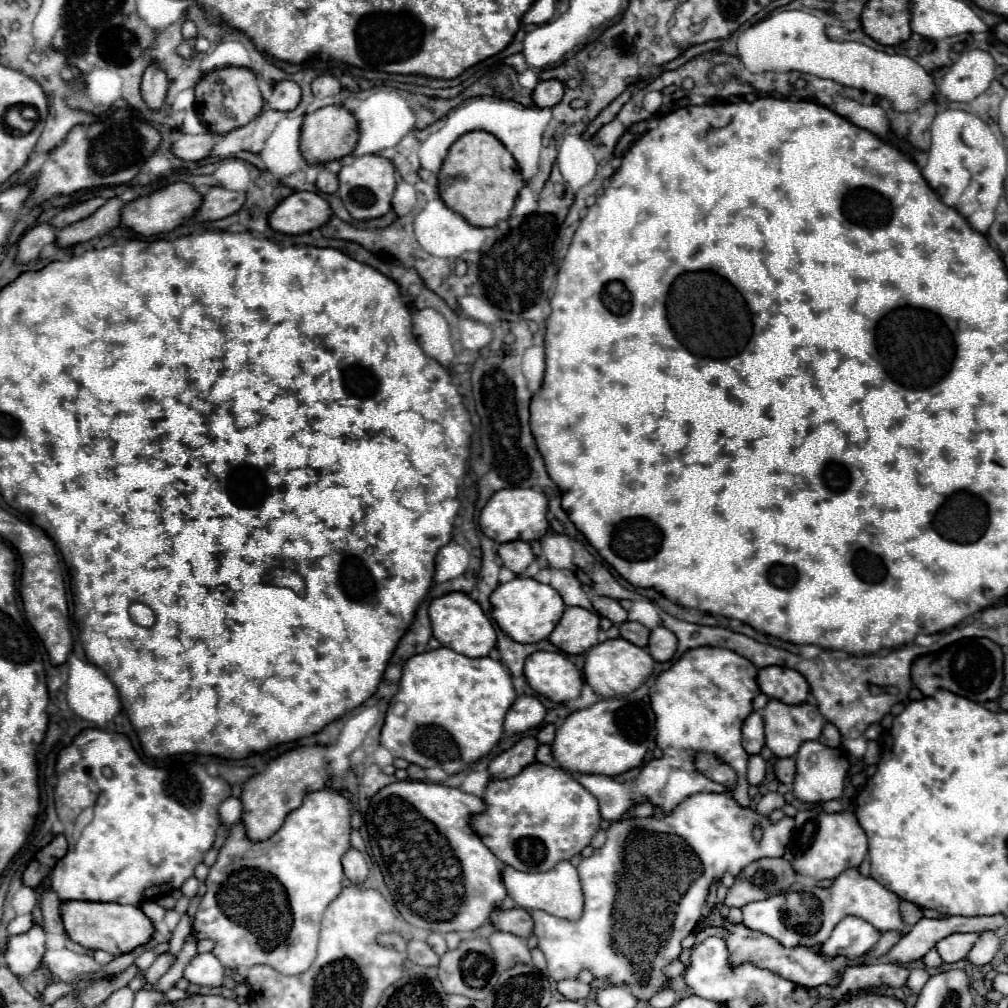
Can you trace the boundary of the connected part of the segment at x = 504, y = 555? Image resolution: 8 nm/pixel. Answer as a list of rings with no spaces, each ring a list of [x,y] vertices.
[[[504,542],[498,546],[498,554],[504,566],[510,568],[514,574],[524,572],[536,558],[528,542]]]

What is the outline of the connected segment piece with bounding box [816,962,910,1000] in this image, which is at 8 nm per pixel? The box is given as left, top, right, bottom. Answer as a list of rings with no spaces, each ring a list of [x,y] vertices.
[[[874,962],[874,964],[864,964],[864,966],[852,966],[844,972],[844,980],[840,986],[830,988],[830,986],[816,987],[816,994],[822,998],[844,998],[846,994],[854,994],[858,990],[868,990],[876,988],[880,984],[884,986],[904,986],[910,970],[902,964],[896,962]]]

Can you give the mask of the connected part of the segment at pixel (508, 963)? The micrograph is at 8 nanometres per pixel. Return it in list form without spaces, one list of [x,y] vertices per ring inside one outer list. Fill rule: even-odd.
[[[494,932],[488,942],[490,942],[494,956],[502,968],[512,968],[516,964],[532,962],[530,948],[526,946],[526,938],[506,934],[506,932]]]

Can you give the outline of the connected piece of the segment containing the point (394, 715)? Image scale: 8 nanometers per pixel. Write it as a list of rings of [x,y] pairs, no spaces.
[[[440,646],[436,650],[416,654],[404,664],[400,690],[390,700],[380,744],[390,750],[394,758],[404,758],[422,768],[440,766],[448,774],[456,774],[458,770],[484,758],[498,744],[504,716],[514,700],[516,692],[512,686],[512,676],[502,662],[492,660],[490,656],[468,658],[450,648]]]

